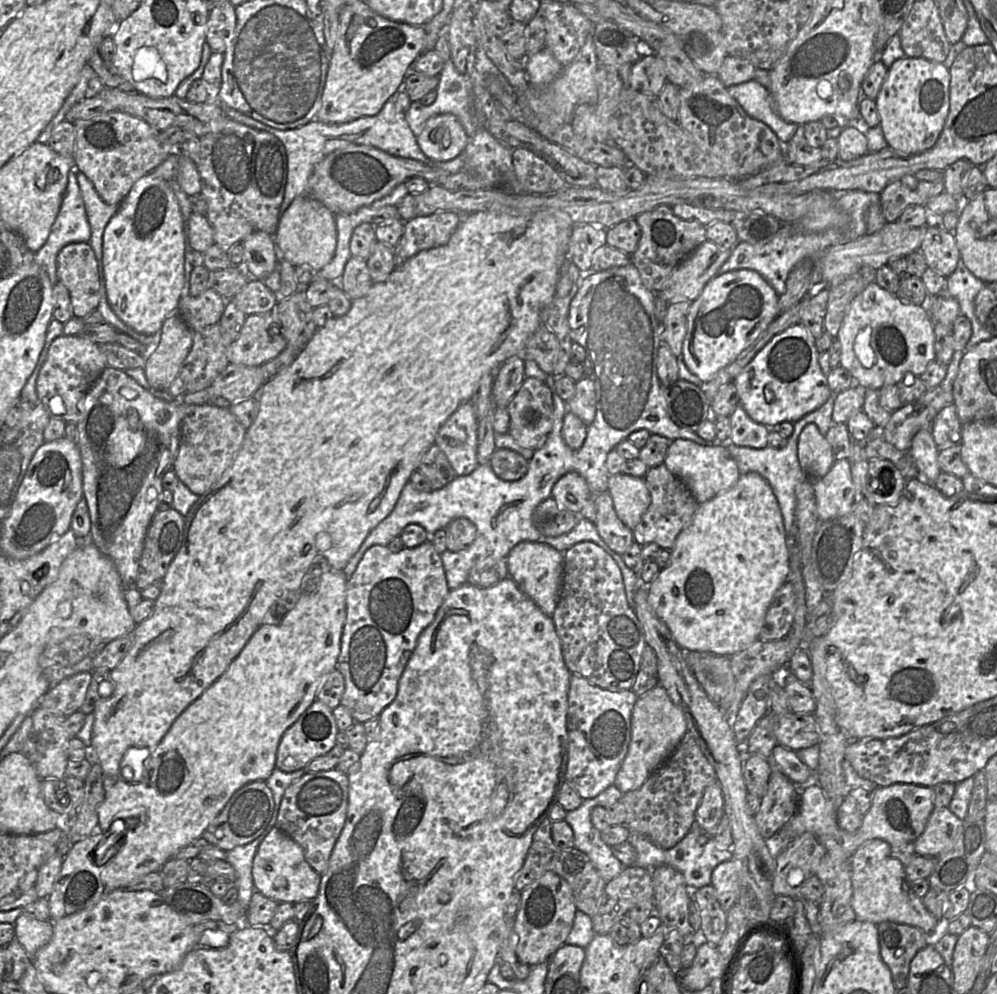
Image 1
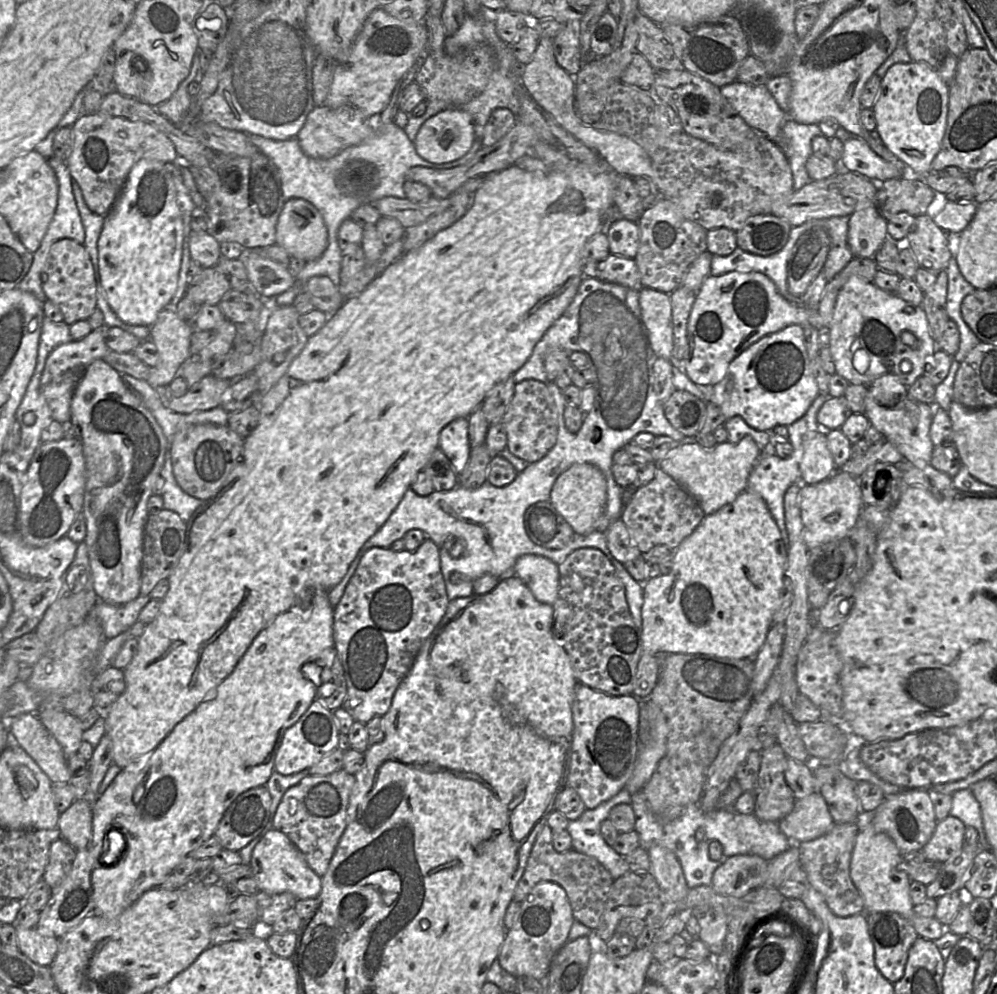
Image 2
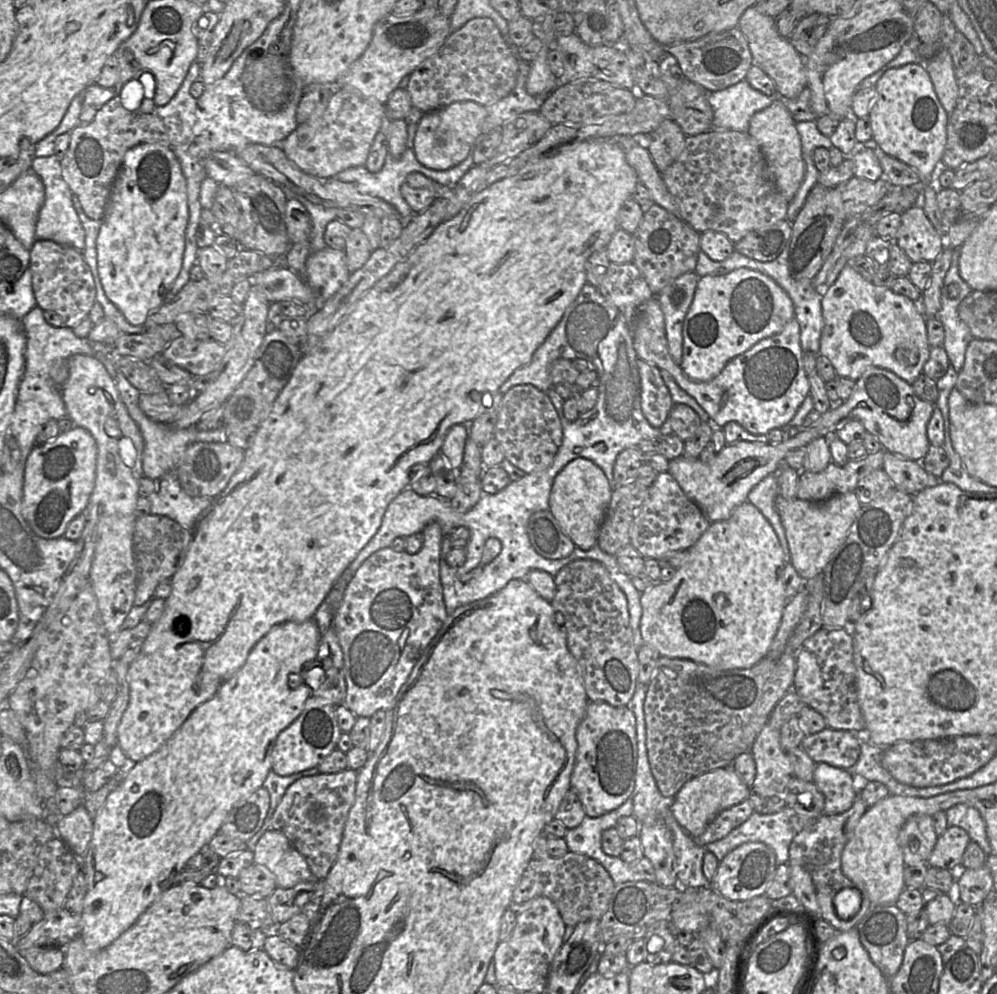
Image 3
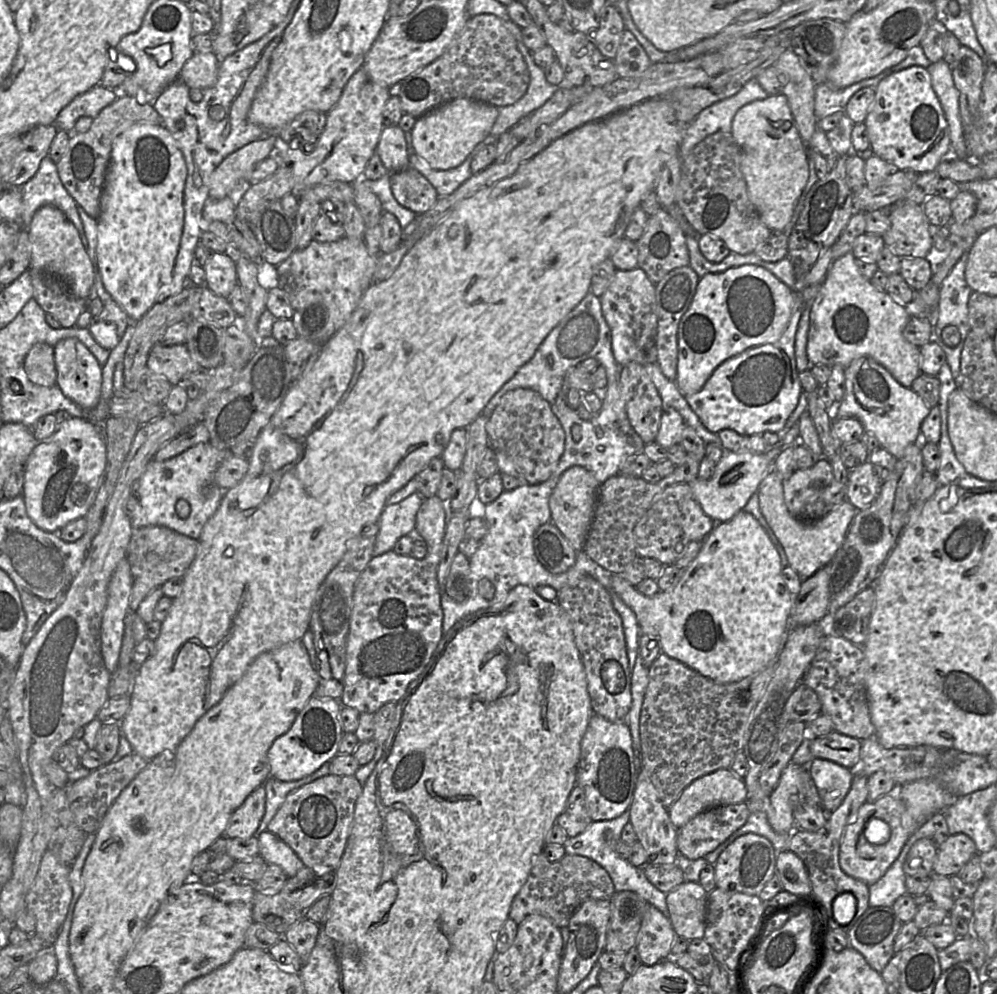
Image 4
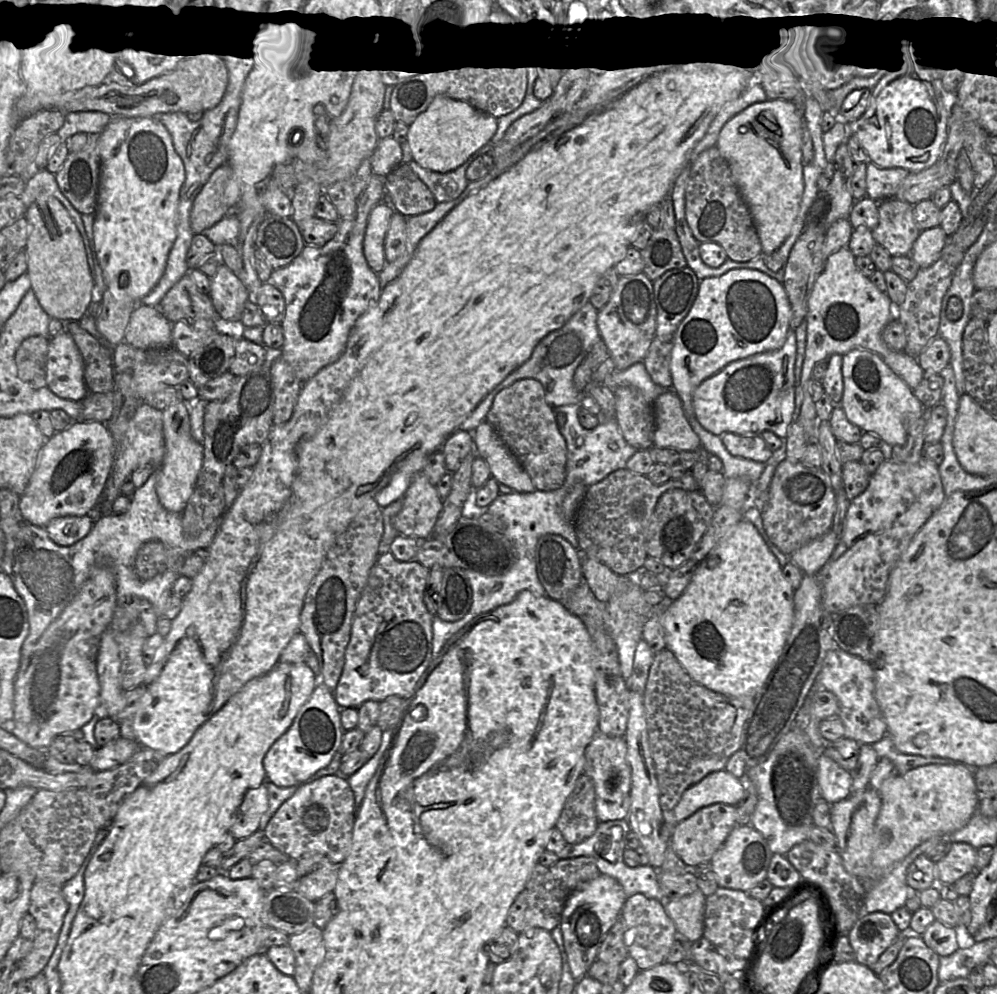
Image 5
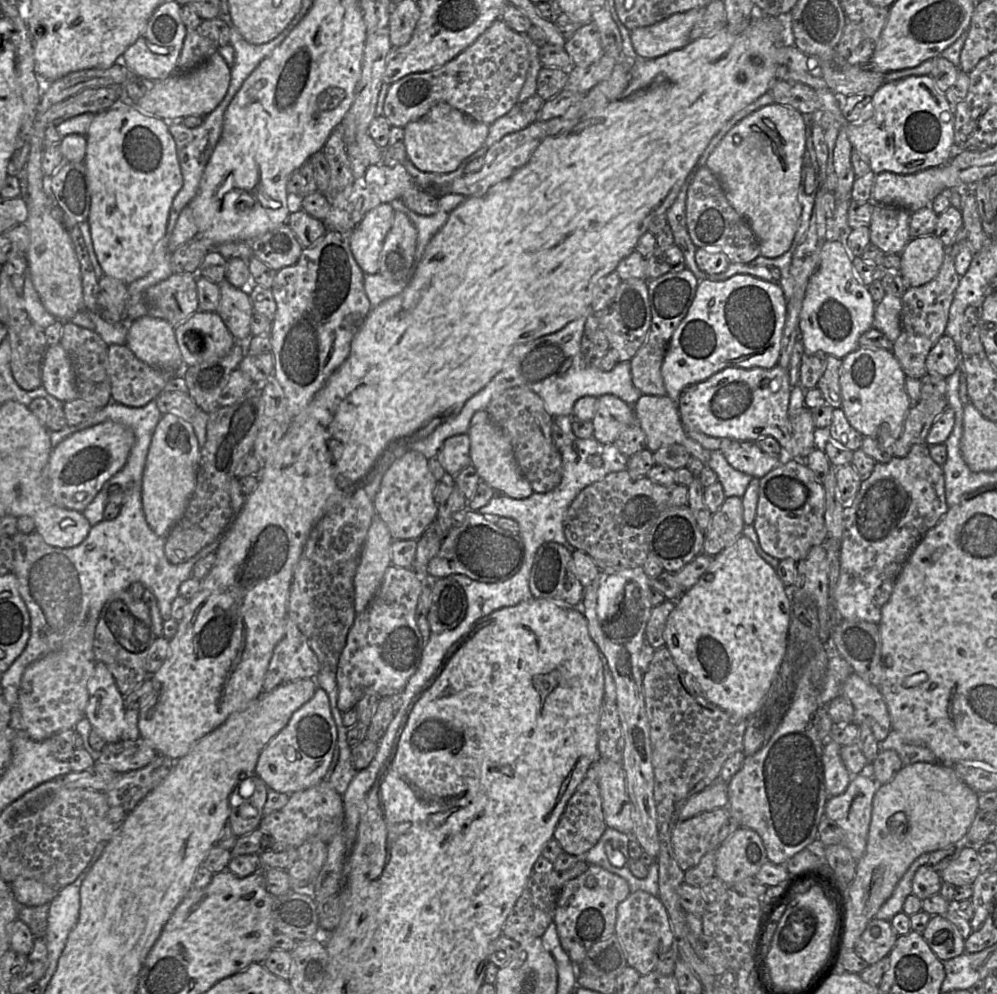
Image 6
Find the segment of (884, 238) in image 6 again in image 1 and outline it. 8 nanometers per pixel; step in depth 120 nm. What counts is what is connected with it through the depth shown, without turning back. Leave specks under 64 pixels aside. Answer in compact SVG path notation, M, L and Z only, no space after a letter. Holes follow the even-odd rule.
M926 226L926 232L919 251L930 269L948 277L960 260L954 233L939 226Z

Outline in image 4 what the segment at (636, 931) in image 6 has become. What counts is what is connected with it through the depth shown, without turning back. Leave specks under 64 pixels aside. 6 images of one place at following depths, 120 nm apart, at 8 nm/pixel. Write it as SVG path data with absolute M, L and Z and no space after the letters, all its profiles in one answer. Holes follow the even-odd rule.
M648 905L635 944L642 964L653 966L669 958L675 936L670 918Z

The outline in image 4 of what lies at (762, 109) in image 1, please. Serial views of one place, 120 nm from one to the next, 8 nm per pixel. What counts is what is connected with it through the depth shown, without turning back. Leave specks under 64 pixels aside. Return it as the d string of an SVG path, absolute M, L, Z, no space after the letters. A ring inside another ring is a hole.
M752 78L734 95L704 108L684 129L679 150L681 164L691 150L707 136L719 131L731 133L733 118L741 107L768 96L757 79Z

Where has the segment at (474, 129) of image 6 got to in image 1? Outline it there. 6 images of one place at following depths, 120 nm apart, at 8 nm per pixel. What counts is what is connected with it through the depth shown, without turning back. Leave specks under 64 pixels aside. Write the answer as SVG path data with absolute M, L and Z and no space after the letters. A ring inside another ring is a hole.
M450 113L427 120L417 143L422 152L434 161L449 161L458 157L469 141L458 118Z

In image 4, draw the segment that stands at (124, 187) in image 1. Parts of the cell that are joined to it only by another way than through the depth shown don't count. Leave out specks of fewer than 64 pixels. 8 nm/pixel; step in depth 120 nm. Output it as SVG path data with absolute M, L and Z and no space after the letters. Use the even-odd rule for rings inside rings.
M132 96L117 98L100 111L93 119L90 129L85 133L72 133L68 148L56 164L59 178L78 206L92 218L98 220L100 199L108 170L113 142L135 124L162 124L160 115L153 106L141 105Z

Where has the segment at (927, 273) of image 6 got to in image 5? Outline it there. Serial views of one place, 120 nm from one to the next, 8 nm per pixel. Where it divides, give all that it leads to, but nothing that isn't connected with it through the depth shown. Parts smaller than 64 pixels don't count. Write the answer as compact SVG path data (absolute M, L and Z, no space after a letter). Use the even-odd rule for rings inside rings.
M940 226L922 230L909 256L921 269L927 268L941 258L942 250L948 243L948 237Z

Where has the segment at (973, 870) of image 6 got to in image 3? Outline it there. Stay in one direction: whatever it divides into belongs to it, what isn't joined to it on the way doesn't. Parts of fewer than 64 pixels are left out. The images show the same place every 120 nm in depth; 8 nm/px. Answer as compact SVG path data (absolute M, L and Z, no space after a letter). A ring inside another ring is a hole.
M948 826L937 838L927 864L957 873L961 869L962 858L971 841L968 833L958 826Z

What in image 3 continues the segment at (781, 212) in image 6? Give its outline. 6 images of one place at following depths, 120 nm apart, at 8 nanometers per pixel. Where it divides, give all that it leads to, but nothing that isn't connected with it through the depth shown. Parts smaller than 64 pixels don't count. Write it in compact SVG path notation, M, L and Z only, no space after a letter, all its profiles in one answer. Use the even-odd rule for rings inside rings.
M776 97L769 107L756 112L751 117L748 128L748 134L761 148L777 190L788 203L794 198L805 175L801 140L795 124L786 106Z

